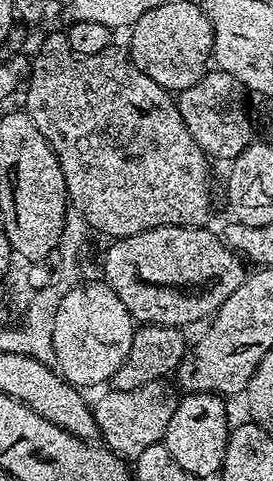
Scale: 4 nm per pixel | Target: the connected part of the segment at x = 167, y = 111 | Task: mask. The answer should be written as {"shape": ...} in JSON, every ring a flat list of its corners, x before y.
{"shape":[[63,33,52,34,41,44,32,71,26,74,22,106,34,120,34,128,42,132,56,153,66,180,68,201,82,212,95,233,97,230,105,234,108,240,163,226,204,226,212,210,212,190,208,187,210,159,190,136,173,91,154,84,146,72,133,64,127,49,116,49,109,48,95,56,78,56,68,47]]}

